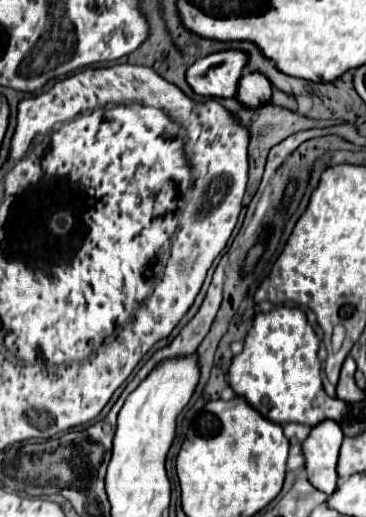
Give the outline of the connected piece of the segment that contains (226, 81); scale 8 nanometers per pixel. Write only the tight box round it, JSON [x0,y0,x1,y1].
[187,50,249,98]

